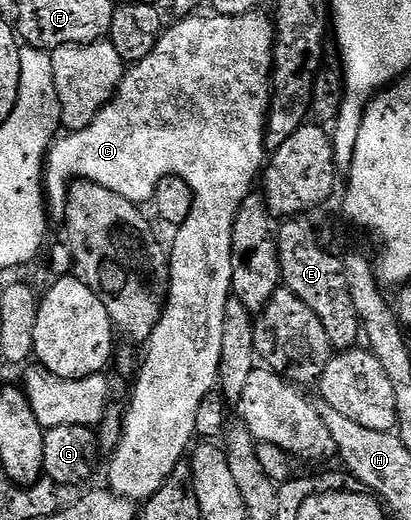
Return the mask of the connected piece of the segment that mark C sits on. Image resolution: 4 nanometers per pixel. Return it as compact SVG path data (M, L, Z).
M243 17L237 21L226 21L222 23L190 23L187 27L179 29L175 35L167 34L159 43L153 53L144 62L137 64L134 71L129 72L128 77L123 78L121 87L118 88L113 100L103 107L91 127L75 130L73 133L66 133L55 142L50 148L50 153L46 158L44 168L44 190L46 202L51 216L65 216L66 205L75 181L85 181L96 185L124 197L128 201L139 205L146 205L153 200L158 193L158 186L166 179L182 179L192 189L194 194L194 213L190 220L180 228L178 235L178 248L169 252L170 260L170 292L166 298L166 306L163 310L160 321L150 340L146 353L146 364L137 372L138 384L134 387L134 397L130 401L130 412L124 415L122 425L122 440L113 452L114 461L110 465L110 487L109 490L119 498L127 502L146 503L149 502L162 487L171 482L174 470L178 467L178 462L187 458L196 436L196 413L200 413L200 405L205 399L211 398L212 392L219 386L218 370L220 369L221 350L223 348L224 319L225 311L232 300L232 231L234 222L238 216L238 211L242 208L242 203L255 190L254 182L259 182L264 171L264 164L267 162L268 148L266 145L266 132L268 130L268 120L270 118L270 100L272 98L272 76L274 73L274 38L276 27L273 22L265 23L259 17Z

